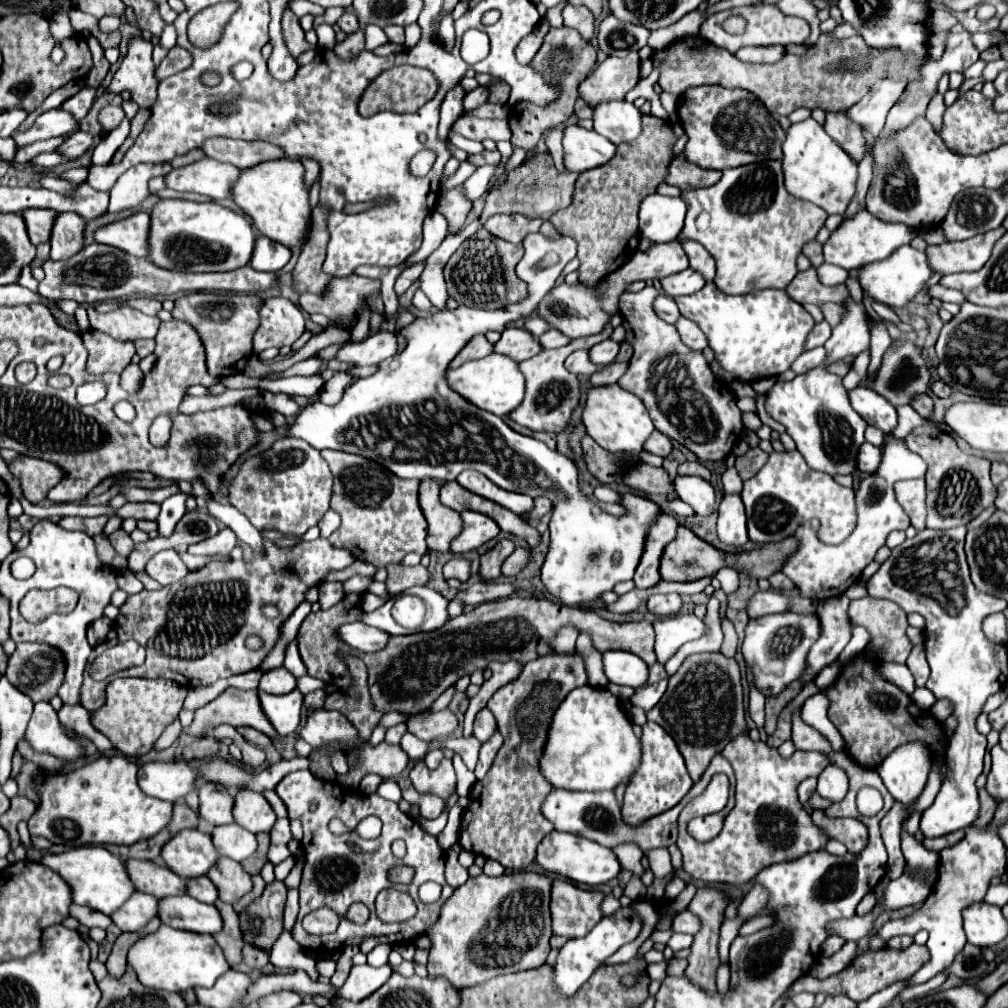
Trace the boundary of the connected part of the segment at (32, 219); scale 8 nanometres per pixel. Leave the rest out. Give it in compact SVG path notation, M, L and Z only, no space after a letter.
M28 208L22 212L24 220L28 222L28 236L32 240L32 244L42 244L48 242L52 236L52 228L54 228L54 220L56 220L56 212L54 210L42 210L42 208Z

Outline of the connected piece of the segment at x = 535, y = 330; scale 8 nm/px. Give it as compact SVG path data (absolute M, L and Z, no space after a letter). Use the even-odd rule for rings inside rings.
M536 316L536 318L532 318L532 320L528 320L526 324L524 324L524 328L528 328L528 332L532 332L534 336L542 336L550 326L548 326L548 322L544 320L544 318L540 318L540 316Z

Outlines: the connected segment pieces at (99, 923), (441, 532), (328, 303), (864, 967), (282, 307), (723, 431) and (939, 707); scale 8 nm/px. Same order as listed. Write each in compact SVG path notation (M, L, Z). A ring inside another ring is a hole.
M78 904L70 906L70 916L74 916L82 926L88 926L88 928L106 930L112 924L110 916L104 916L102 912L96 912L92 908L84 908L84 906L78 906Z
M434 480L420 482L420 508L428 520L428 550L450 552L452 540L462 532L464 522L458 512L444 508L438 500L440 484Z
M352 274L348 278L332 278L322 294L300 294L300 306L308 314L324 314L330 320L356 318L360 306L378 292L380 280Z
M912 944L904 950L894 950L894 948L880 948L876 952L866 952L864 956L858 956L852 960L850 966L846 966L842 972L838 974L832 974L824 980L818 980L814 976L804 976L800 980L796 980L796 984L792 984L792 988L812 988L810 992L820 992L820 990L826 990L828 994L846 994L848 998L852 998L854 1002L862 1002L866 998L870 998L874 992L894 984L896 980L902 980L902 978L908 978L912 974L916 974L924 960L928 960L928 948L926 946L918 946L918 944Z
M266 298L260 306L260 328L254 336L254 352L262 352L270 346L282 348L304 332L304 316L296 304L288 298Z
M646 286L640 292L624 292L624 296L620 296L626 342L634 348L628 372L620 378L620 388L636 394L644 402L656 430L686 446L702 462L722 460L732 452L734 442L744 432L736 396L712 374L702 352L684 346L678 330L658 318L654 312L654 300L658 296L660 292L654 286ZM670 398L676 398L676 404L670 404Z
M938 700L932 708L930 708L932 716L936 716L940 722L944 722L950 714L952 714L952 704L948 700Z

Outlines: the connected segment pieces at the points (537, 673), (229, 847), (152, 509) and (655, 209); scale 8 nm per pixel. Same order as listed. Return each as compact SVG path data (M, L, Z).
M578 654L542 656L528 662L518 680L502 686L488 700L504 744L486 778L478 780L470 792L470 806L460 826L460 846L464 850L484 854L512 870L528 868L536 860L536 846L554 830L554 824L544 820L540 810L554 788L540 772L540 758L556 708L574 688L584 684L588 684L588 678L584 660Z
M224 824L220 828L214 828L212 840L214 840L220 856L232 858L236 862L242 862L242 860L250 858L258 848L256 836L252 832L240 828L238 824L230 824L230 826Z
M128 502L122 508L118 508L118 516L136 518L136 520L156 520L160 514L160 504L152 502Z
M650 194L640 204L640 234L656 244L672 242L684 226L686 202L678 196Z

